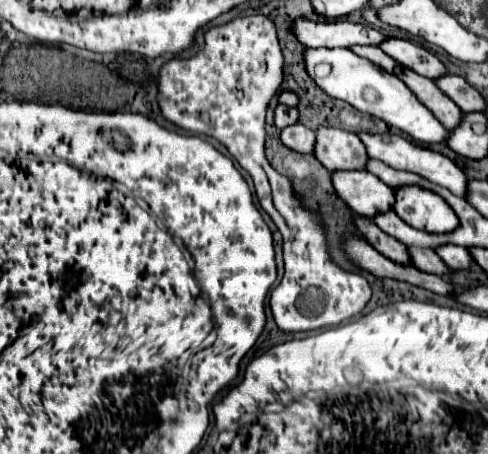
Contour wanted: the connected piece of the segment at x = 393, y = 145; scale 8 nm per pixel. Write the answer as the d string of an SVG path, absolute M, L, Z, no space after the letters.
M359 134L359 136L361 136L361 140L363 140L365 146L367 146L369 158L381 160L381 162L385 162L387 166L391 166L391 168L395 168L395 170L405 170L405 172L419 174L419 176L427 178L429 182L447 188L447 190L453 192L455 196L467 198L469 178L467 178L467 174L465 174L459 166L455 166L447 156L443 156L443 154L439 154L439 152L433 152L433 150L427 150L427 148L421 148L421 146L417 146L415 142L411 142L411 140L403 138L403 136L397 136L397 134Z

